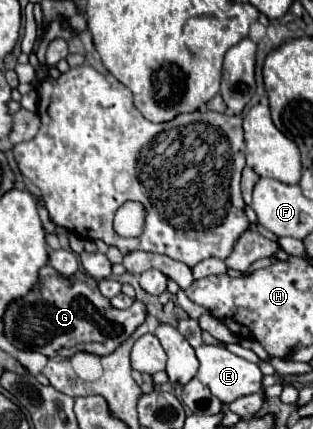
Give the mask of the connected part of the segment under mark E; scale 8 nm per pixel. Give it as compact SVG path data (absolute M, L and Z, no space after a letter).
M202 344L200 348L196 348L196 356L200 360L200 370L198 370L198 380L208 386L212 390L214 396L218 396L222 400L222 404L230 404L240 396L248 396L254 392L262 392L262 372L256 364L232 354L230 350L226 350L224 346L208 346Z

